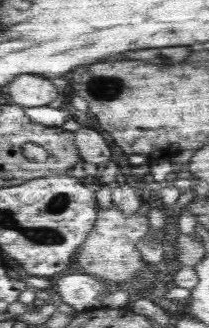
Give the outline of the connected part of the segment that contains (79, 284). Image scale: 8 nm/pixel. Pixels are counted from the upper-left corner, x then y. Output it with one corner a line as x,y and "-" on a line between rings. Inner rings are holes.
65,272
57,280
55,290
61,295
62,303
73,307
76,312
83,312
98,306
101,299
113,289
109,284
97,280
92,275

